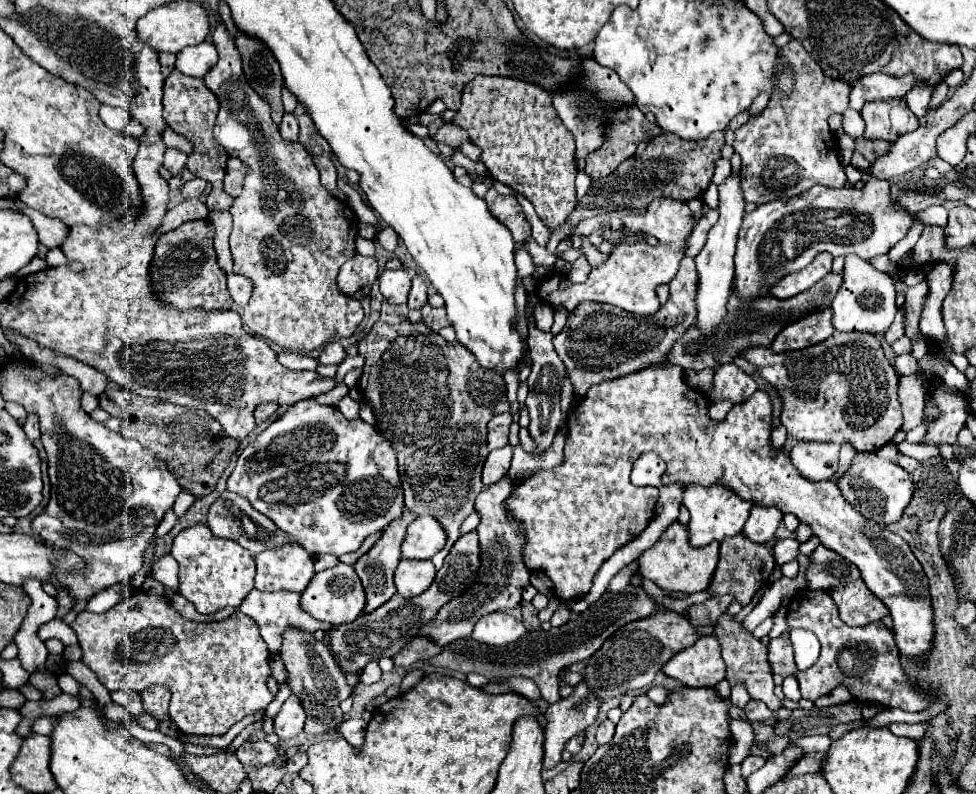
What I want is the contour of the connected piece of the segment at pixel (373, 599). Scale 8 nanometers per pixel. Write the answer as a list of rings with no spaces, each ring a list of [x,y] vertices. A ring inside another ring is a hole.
[[[404,509],[402,517],[400,517],[398,521],[394,521],[394,523],[390,523],[388,529],[384,529],[382,539],[380,539],[366,555],[362,555],[362,557],[356,561],[356,565],[354,565],[356,575],[360,577],[360,581],[362,581],[362,585],[364,585],[364,591],[366,591],[364,615],[366,615],[368,611],[374,611],[376,607],[384,605],[384,603],[396,593],[396,587],[394,587],[392,577],[394,577],[394,569],[398,567],[398,561],[400,561],[400,543],[402,543],[404,535],[406,535],[406,527],[408,527],[414,519],[416,519],[416,513]]]

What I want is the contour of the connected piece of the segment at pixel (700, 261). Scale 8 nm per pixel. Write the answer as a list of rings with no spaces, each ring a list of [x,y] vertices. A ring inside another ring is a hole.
[[[730,175],[720,187],[720,205],[718,205],[718,213],[720,219],[718,223],[708,231],[708,241],[702,247],[702,251],[694,257],[696,261],[696,271],[698,271],[698,293],[696,293],[696,309],[698,309],[698,321],[696,327],[700,327],[700,331],[704,331],[704,335],[712,335],[712,331],[716,331],[716,327],[722,323],[722,319],[726,317],[726,305],[728,305],[728,295],[732,291],[732,283],[734,283],[734,249],[736,249],[736,237],[740,231],[740,223],[742,223],[742,215],[744,215],[744,199],[742,199],[742,191],[740,191],[740,177],[738,175]]]

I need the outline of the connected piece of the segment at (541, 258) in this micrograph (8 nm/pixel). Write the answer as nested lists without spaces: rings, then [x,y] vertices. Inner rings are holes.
[[[530,235],[526,241],[522,241],[520,247],[524,247],[524,249],[532,255],[532,261],[534,261],[536,265],[552,265],[552,263],[556,261],[556,257],[554,257],[552,253],[548,253],[546,247],[540,247],[540,245],[534,241],[532,235]]]

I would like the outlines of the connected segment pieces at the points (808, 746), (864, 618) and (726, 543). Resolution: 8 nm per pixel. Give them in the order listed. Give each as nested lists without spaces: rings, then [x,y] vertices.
[[[804,737],[804,739],[796,739],[790,741],[790,745],[796,745],[802,749],[804,755],[814,755],[814,753],[826,753],[826,749],[830,747],[830,737]]]
[[[862,579],[836,587],[830,595],[840,609],[840,619],[850,627],[862,627],[890,615],[888,607],[866,587]]]
[[[736,535],[736,537],[728,537],[722,541],[720,545],[720,561],[718,567],[712,575],[712,583],[708,585],[708,593],[712,597],[720,597],[720,595],[732,595],[740,605],[748,605],[752,601],[752,597],[758,593],[760,587],[764,587],[776,567],[776,559],[774,559],[774,545],[778,543],[778,537],[768,541],[768,543],[752,543],[750,539],[746,539],[746,535]]]

